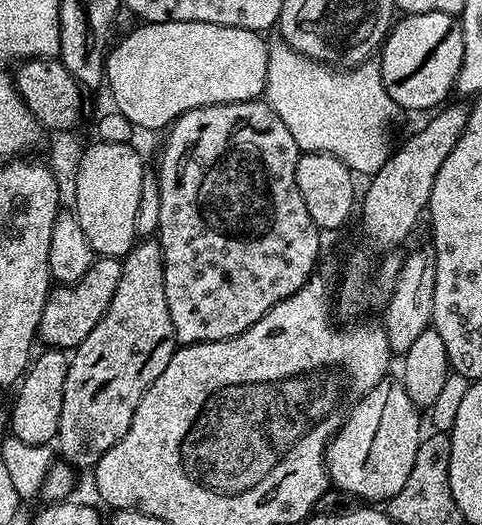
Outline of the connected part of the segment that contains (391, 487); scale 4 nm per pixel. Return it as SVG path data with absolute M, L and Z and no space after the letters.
M388 376L381 379L347 415L347 421L327 445L327 477L330 485L344 495L364 498L367 504L383 504L409 480L413 460L417 460L420 407L409 400L402 381Z

